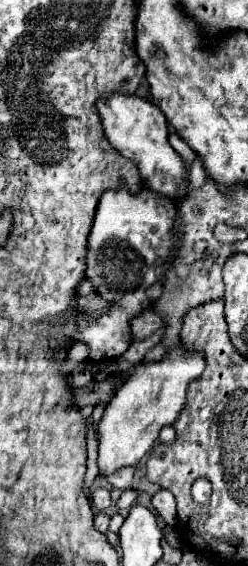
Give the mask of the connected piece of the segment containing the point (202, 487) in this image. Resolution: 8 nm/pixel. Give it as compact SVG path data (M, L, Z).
M204 478L198 480L198 482L194 482L194 486L192 486L192 496L194 496L196 502L206 504L208 498L210 498L210 482L206 482Z

